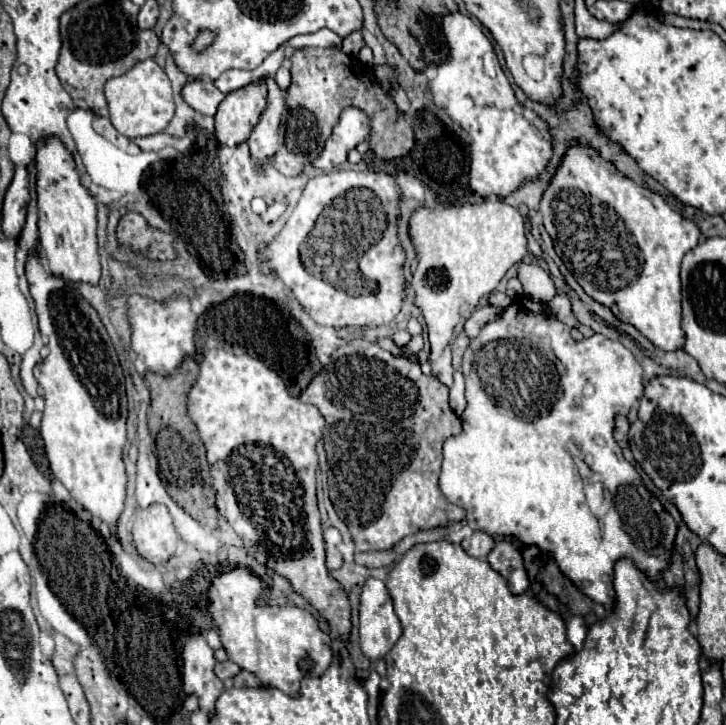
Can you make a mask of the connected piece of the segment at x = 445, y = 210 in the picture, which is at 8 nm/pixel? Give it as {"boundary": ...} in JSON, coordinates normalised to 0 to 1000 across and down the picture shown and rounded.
{"boundary":[[[667,273],[650,281],[609,281],[601,279],[601,284],[579,281],[562,306],[565,331],[573,345],[576,370],[567,378],[567,400],[570,400],[570,422],[579,425],[584,444],[592,458],[592,499],[595,499],[595,519],[603,521],[617,535],[623,532],[623,488],[620,474],[625,466],[636,458],[639,444],[647,439],[653,425],[658,422],[664,408],[672,408],[680,403],[694,383],[697,372],[708,364],[713,364],[725,353],[725,326],[722,326],[722,303],[716,292],[697,279],[686,273]]]}

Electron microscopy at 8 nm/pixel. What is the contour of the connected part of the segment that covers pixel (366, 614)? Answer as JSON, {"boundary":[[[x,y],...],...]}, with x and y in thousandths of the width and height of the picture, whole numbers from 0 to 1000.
{"boundary":[[[507,797],[499,808],[496,836],[496,894],[504,908],[521,910],[529,908],[554,874],[551,855],[543,847],[540,825],[532,814],[532,806],[521,797]]]}

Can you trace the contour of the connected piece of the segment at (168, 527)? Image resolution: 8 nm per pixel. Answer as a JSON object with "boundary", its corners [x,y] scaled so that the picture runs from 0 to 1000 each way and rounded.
{"boundary":[[[209,695],[187,706],[182,739],[190,764],[209,778],[226,778],[242,756],[242,731],[223,695]]]}

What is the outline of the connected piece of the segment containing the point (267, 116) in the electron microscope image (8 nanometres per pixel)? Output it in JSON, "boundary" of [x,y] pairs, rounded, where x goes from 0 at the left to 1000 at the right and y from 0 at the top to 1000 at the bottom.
{"boundary":[[[372,105],[347,110],[347,113],[364,113],[369,119],[369,146],[364,149],[364,157],[350,174],[342,190],[342,201],[347,215],[353,215],[358,223],[369,223],[369,218],[377,215],[383,207],[383,174],[386,174],[386,160],[391,152],[391,132],[380,110]]]}

